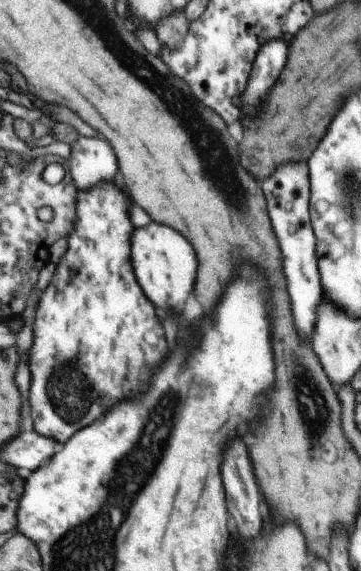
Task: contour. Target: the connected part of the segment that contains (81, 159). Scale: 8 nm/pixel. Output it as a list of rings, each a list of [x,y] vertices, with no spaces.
[[[80,137],[71,146],[70,160],[70,173],[81,191],[91,190],[102,182],[113,182],[120,171],[116,153],[102,139]]]

